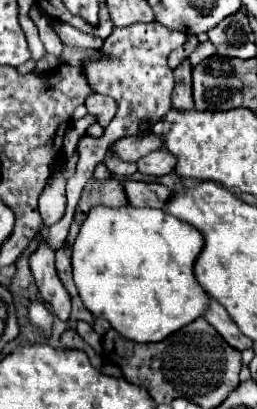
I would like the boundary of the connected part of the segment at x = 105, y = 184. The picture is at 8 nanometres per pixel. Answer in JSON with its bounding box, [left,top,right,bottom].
[68,177,126,245]

